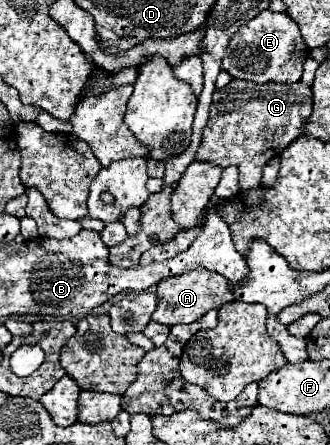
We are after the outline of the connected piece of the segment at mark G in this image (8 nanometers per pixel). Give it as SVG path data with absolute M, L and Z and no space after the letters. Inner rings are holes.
M233 79L223 89L215 89L213 103L217 103L217 115L211 115L203 139L197 151L197 161L205 161L219 167L235 165L239 171L239 189L249 191L261 185L261 173L265 163L279 155L289 141L303 135L303 125L311 115L313 93L309 85L293 83L249 83Z

